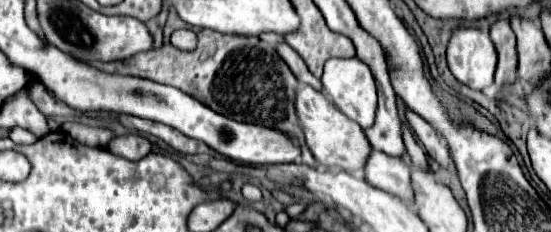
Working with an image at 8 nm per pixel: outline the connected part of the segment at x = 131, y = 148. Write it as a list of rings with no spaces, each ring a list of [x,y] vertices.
[[[122,135],[122,137],[114,137],[106,149],[114,155],[120,155],[124,159],[132,159],[132,161],[140,161],[142,157],[146,157],[152,149],[150,141],[144,139],[142,135]]]

